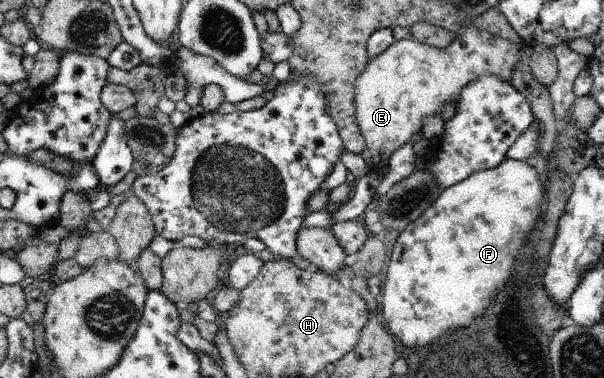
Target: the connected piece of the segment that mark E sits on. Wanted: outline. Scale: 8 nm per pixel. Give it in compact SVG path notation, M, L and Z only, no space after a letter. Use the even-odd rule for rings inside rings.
M466 25L464 29L446 46L434 46L417 42L414 39L395 41L390 48L384 50L374 60L369 60L364 72L358 76L356 82L355 106L356 120L360 126L360 133L366 140L366 147L370 151L370 164L389 164L390 156L398 148L407 144L414 134L422 131L422 120L429 116L442 114L445 102L450 100L458 104L460 92L482 76L498 76L504 82L511 82L516 64L520 61L520 51L524 43L514 44L500 36L492 36L485 29L478 29L473 25Z

